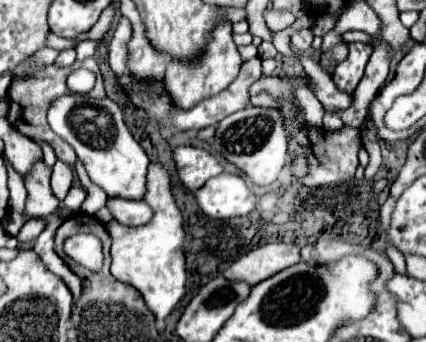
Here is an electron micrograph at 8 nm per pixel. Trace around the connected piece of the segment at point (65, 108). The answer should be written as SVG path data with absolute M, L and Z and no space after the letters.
M66 94L50 104L48 124L64 142L74 148L90 180L98 184L110 198L144 198L148 156L130 134L124 122L124 112L116 102L112 102L110 98L96 100L82 94Z

